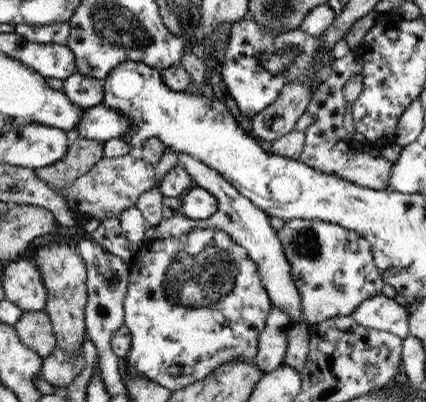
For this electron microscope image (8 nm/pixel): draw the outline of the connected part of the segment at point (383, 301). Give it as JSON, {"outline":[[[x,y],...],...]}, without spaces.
{"outline":[[[377,294],[363,300],[351,314],[353,319],[367,329],[384,330],[403,341],[410,336],[409,313],[394,298]]]}

